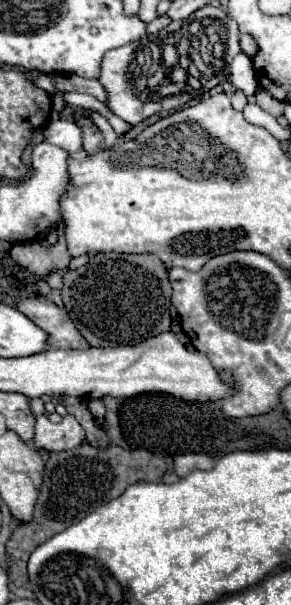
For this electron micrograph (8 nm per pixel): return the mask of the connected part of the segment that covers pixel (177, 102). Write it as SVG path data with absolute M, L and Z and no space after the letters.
M128 44L128 46L120 46L120 48L114 48L114 50L108 50L104 54L104 60L102 60L102 66L100 66L100 84L104 86L106 90L106 106L122 120L126 120L130 126L136 126L140 122L144 122L146 118L154 116L156 112L162 112L162 110L178 110L182 108L186 102L192 100L190 94L176 94L176 96L168 96L168 98L162 98L160 102L156 100L140 100L134 90L132 90L132 82L128 78L128 64L132 60L132 52L136 50L138 44Z

